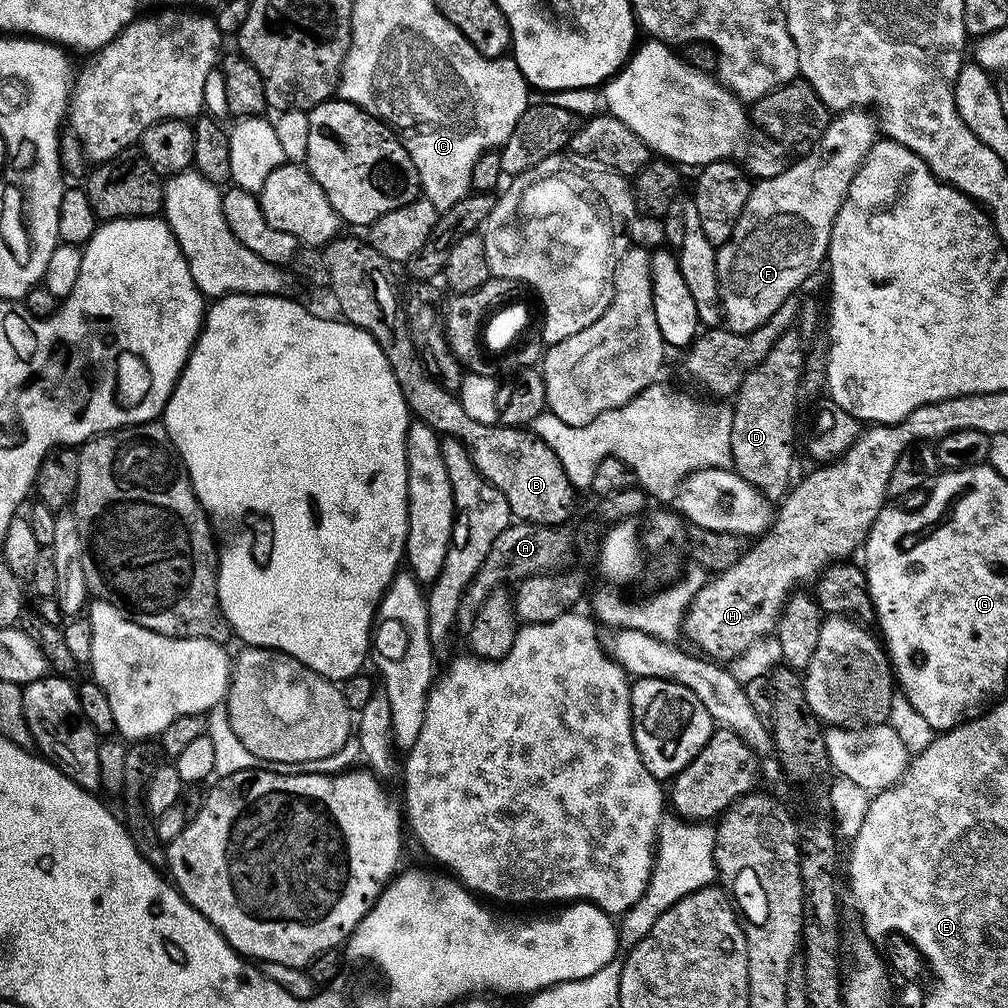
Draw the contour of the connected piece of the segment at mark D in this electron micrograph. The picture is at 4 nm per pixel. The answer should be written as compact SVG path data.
M799 331L782 334L769 353L742 378L730 404L733 410L731 467L769 502L779 501L789 491L793 479L792 455L796 448L792 443L798 440L798 430L793 425L805 355L806 344L800 339Z

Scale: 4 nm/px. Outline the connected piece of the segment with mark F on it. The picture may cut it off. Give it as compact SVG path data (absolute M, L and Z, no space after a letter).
M853 110L833 115L828 128L812 149L789 163L788 169L777 177L756 180L750 198L734 226L734 234L716 250L716 270L720 291L722 320L733 332L747 333L762 326L782 302L799 293L804 280L825 263L828 243L836 215L844 205L850 182L858 174L860 163L878 139L878 121L871 111Z

